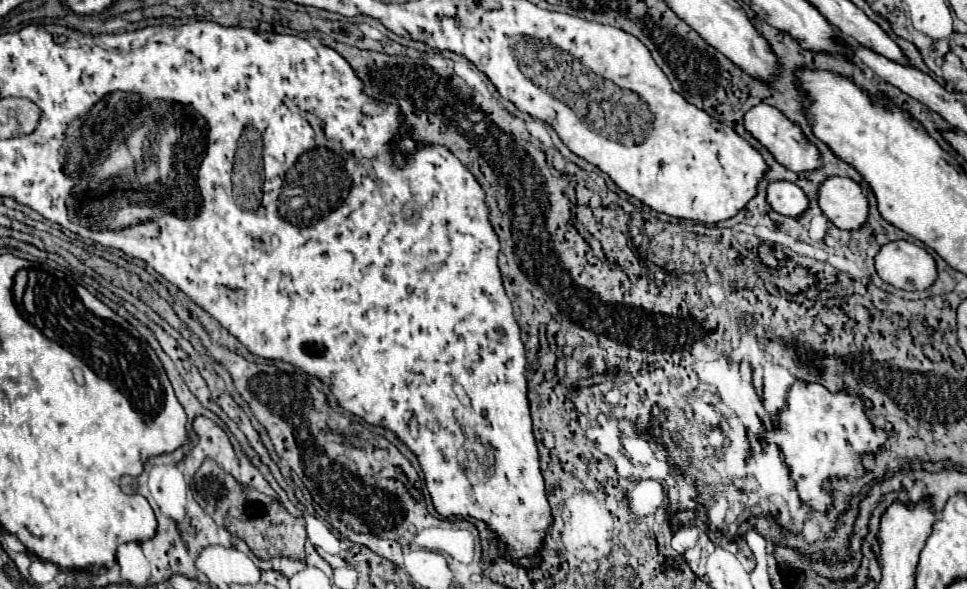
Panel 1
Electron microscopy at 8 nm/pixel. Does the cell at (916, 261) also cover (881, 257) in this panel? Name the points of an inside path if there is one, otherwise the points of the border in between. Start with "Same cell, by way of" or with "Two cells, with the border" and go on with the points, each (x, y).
Same cell, by way of (899, 259)

